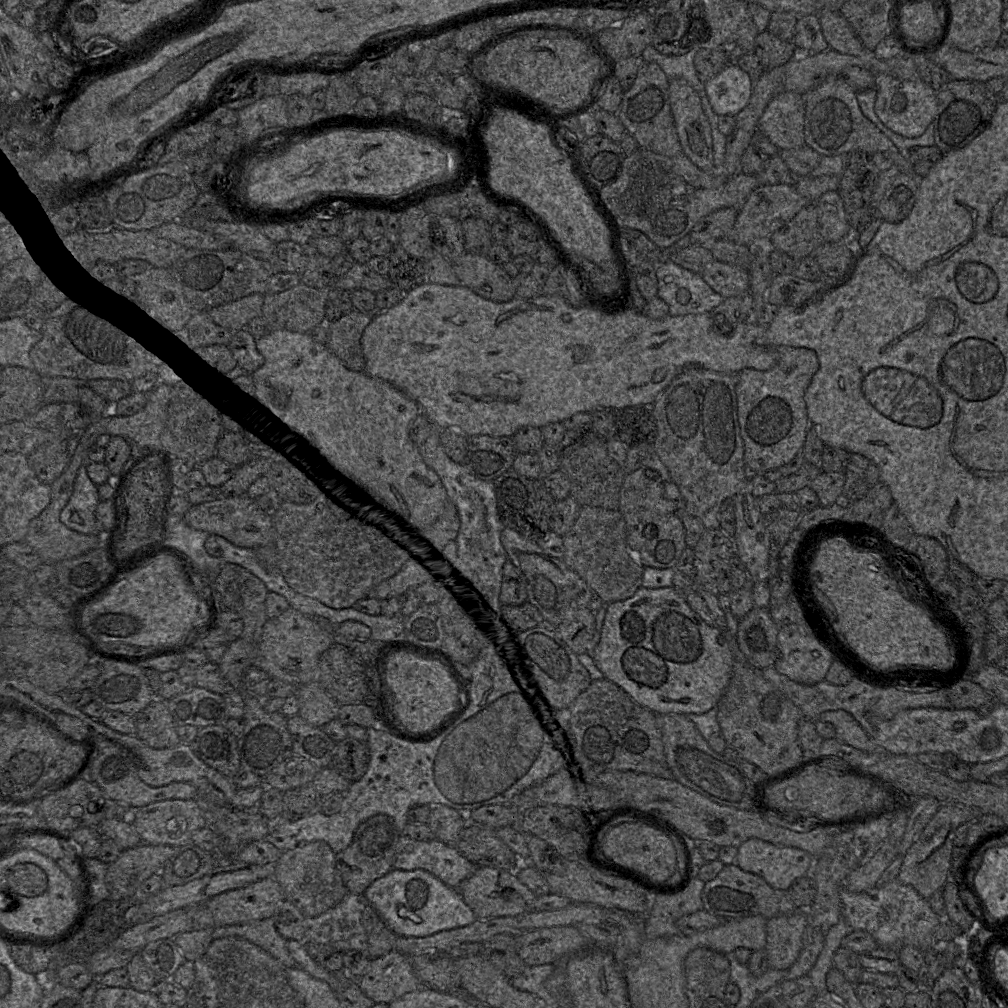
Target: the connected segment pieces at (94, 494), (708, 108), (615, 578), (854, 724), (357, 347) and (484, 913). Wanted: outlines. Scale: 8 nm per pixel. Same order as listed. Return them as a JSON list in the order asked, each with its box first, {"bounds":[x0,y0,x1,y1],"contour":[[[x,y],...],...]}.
[{"bounds":[60,464,100,534],"contour":[[[83,464],[77,472],[72,495],[60,513],[61,522],[69,529],[83,534],[97,533],[95,512],[100,502],[97,487]]]},{"bounds":[642,45,718,121],"contour":[[[648,45],[642,52],[644,61],[657,63],[669,79],[684,79],[698,93],[702,108],[709,120],[718,121],[718,115],[713,111],[712,106],[703,83],[695,70],[694,58],[698,52],[698,45],[683,55],[666,55],[659,52],[653,45]]]},{"bounds":[563,507,644,604],"contour":[[[582,507],[576,522],[563,537],[563,544],[563,562],[578,574],[605,604],[629,599],[641,587],[644,567],[628,547],[625,520],[618,510]]]},{"bounds":[818,710,879,752],"contour":[[[844,710],[822,712],[818,720],[831,723],[835,727],[836,739],[841,743],[865,752],[879,750],[855,718]]]},{"bounds":[327,309,372,370],"contour":[[[356,309],[341,316],[328,327],[327,347],[350,370],[365,370],[365,357],[361,346],[364,329],[372,319],[372,313],[362,313]]]},{"bounds":[458,866,537,919],"contour":[[[489,866],[477,867],[473,874],[460,884],[458,891],[478,919],[517,916],[532,911],[537,897],[518,879],[515,870]]]}]

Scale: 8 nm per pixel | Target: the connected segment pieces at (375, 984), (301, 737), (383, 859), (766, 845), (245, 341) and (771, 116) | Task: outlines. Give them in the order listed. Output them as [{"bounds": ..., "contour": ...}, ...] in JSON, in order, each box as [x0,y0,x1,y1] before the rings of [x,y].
[{"bounds":[357,950,421,1004],"contour":[[[396,950],[371,959],[368,969],[357,980],[361,991],[375,1003],[389,1004],[421,987],[409,956]]]},{"bounds":[287,715,336,769],"contour":[[[295,715],[287,718],[288,731],[292,737],[292,753],[310,761],[318,769],[330,767],[334,755],[336,742],[334,742],[322,728],[313,726]]]},{"bounds":[336,814,401,894],"contour":[[[376,814],[363,821],[355,830],[348,847],[336,854],[336,866],[349,893],[363,894],[366,888],[393,869],[396,846],[401,837],[393,820]]]},{"bounds":[734,838,815,890],"contour":[[[750,838],[738,846],[734,862],[743,871],[762,877],[771,887],[778,890],[788,890],[797,878],[810,875],[814,863],[815,858],[802,849],[776,845],[759,838]]]},{"bounds":[228,330,264,375],"contour":[[[246,330],[234,332],[228,345],[242,375],[250,375],[264,363],[264,357],[256,347],[256,339]]]},{"bounds":[757,90,805,149],"contour":[[[784,90],[765,108],[757,123],[757,132],[779,149],[796,149],[805,145],[804,95]]]}]

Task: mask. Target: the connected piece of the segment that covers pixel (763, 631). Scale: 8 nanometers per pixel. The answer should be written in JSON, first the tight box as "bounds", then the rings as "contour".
{"bounds":[736,607,779,670],"contour":[[[754,607],[738,622],[736,640],[746,661],[757,670],[773,666],[779,657],[779,626],[767,608]]]}

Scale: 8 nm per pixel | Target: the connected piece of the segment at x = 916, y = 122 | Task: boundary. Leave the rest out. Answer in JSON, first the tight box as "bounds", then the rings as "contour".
{"bounds":[874,73,937,138],"contour":[[[875,73],[877,92],[874,110],[881,122],[893,132],[908,138],[924,134],[937,114],[937,91],[923,80],[901,80],[891,74]]]}

